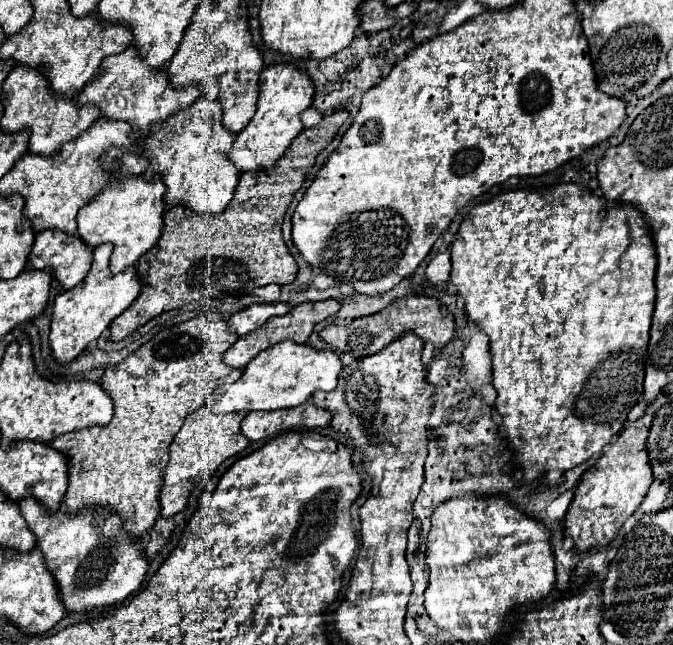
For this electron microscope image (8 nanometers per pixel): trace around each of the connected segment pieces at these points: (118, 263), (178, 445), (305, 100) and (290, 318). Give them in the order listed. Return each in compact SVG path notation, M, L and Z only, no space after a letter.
M141 174L137 178L121 178L121 182L109 182L93 202L87 202L85 208L77 214L79 236L91 248L113 242L115 250L111 254L111 270L121 272L133 266L139 256L155 246L163 230L165 214L165 184L161 178L145 180Z
M209 405L197 408L185 418L185 424L173 438L169 446L169 464L163 476L163 490L161 490L161 516L171 518L187 506L191 490L201 480L211 478L211 474L235 454L243 452L249 446L249 440L241 434L241 418L245 414L215 414Z
M291 64L265 66L259 80L257 112L251 118L251 122L237 134L229 154L231 162L241 172L269 170L281 158L281 154L287 150L293 138L299 136L301 130L305 128L301 122L301 112L311 106L313 94L315 94L313 80L309 78L307 72L301 72L297 66Z
M321 300L321 302L305 302L305 304L299 304L299 306L293 306L285 316L275 316L271 318L267 324L263 324L261 328L241 336L225 354L223 354L223 362L233 366L233 368L243 368L247 366L249 360L253 360L261 350L267 350L271 348L273 344L281 342L281 340L293 340L293 342L299 342L299 344L305 344L313 332L313 326L319 324L321 320L325 320L327 316L333 316L335 312L339 312L341 304L337 300Z

